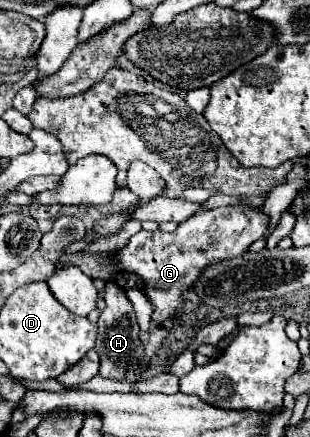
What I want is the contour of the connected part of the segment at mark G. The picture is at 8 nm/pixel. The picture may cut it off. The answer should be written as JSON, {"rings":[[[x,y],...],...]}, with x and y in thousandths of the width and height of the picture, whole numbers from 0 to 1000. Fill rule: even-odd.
{"rings":[[[703,474],[677,483],[632,487],[613,497],[613,506],[594,506],[574,515],[561,533],[523,533],[523,529],[452,529],[439,533],[419,556],[381,574],[381,620],[439,625],[465,638],[471,661],[465,670],[497,698],[490,735],[503,744],[555,748],[568,744],[568,712],[594,693],[581,684],[581,670],[600,657],[619,657],[619,648],[645,634],[645,620],[697,597],[742,593],[781,584],[813,551],[845,547],[865,529],[871,497],[845,478],[806,478],[806,474]]]}

